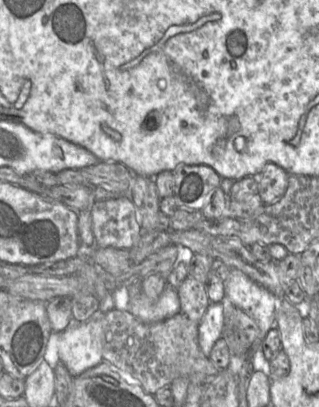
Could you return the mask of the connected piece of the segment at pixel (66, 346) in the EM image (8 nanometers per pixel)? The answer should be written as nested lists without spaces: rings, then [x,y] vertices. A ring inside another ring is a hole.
[[[89,318],[62,332],[58,356],[72,377],[103,361],[101,335],[102,327],[98,318]]]

